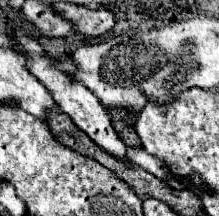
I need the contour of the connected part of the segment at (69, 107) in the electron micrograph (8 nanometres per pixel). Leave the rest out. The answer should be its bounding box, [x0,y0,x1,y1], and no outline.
[16,32,128,162]

